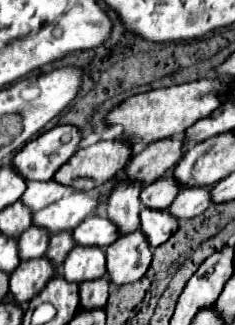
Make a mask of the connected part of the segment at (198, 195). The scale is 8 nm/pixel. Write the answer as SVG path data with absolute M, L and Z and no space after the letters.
M187 187L171 203L171 215L177 219L191 219L201 215L211 205L211 187Z

